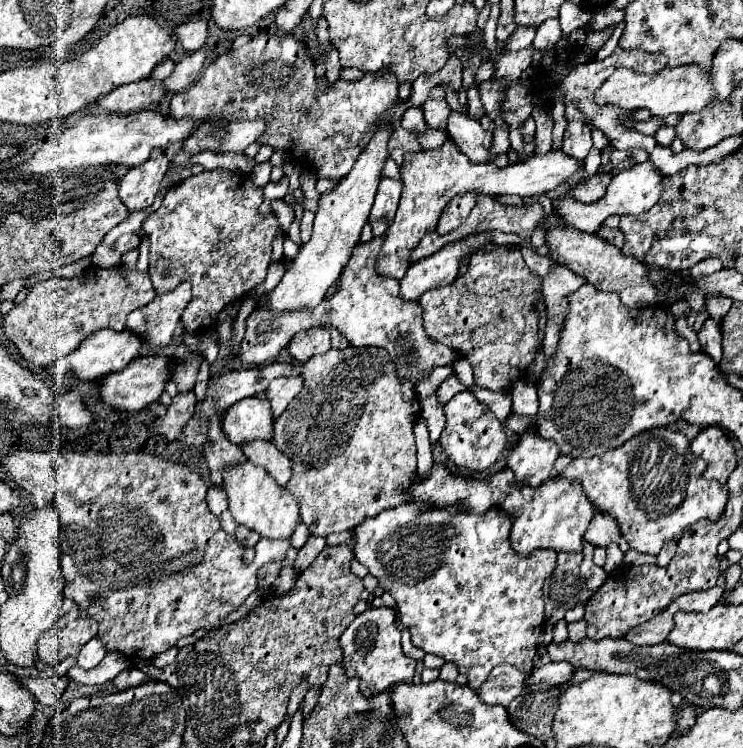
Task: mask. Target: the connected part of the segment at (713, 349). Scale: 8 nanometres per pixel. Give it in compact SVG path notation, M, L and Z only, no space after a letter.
M709 317L697 334L702 349L718 363L722 359L722 335L719 323Z

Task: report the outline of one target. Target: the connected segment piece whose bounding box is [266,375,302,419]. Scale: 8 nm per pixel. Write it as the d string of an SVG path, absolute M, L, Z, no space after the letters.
M280 377L274 379L266 391L266 399L272 405L272 417L278 419L284 409L288 407L288 403L298 395L298 391L302 389L302 377Z

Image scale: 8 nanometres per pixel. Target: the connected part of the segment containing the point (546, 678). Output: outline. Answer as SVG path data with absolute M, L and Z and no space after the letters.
M548 663L540 669L534 669L530 673L530 681L526 681L526 685L540 683L540 681L550 683L550 685L562 685L572 679L572 673L574 673L574 667L570 663Z

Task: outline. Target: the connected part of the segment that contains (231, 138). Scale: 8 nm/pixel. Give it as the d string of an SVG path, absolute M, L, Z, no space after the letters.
M232 121L226 125L226 137L222 139L222 153L244 153L244 149L258 139L266 121Z

